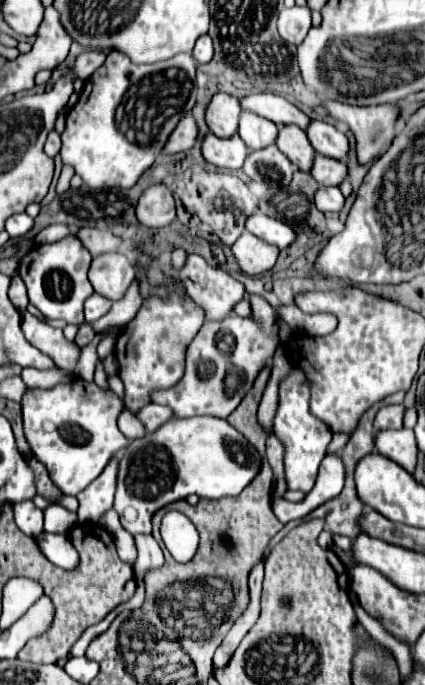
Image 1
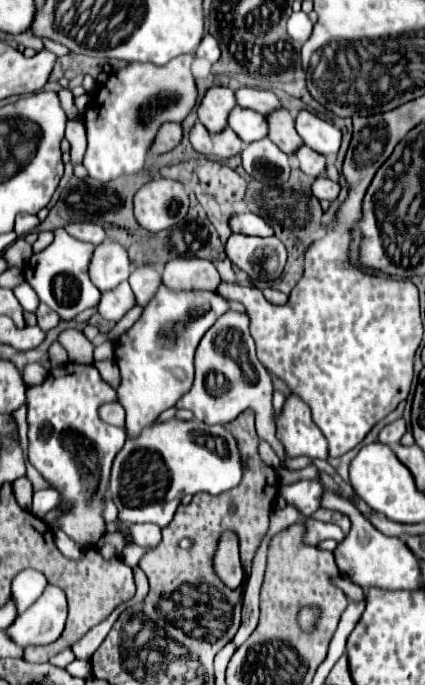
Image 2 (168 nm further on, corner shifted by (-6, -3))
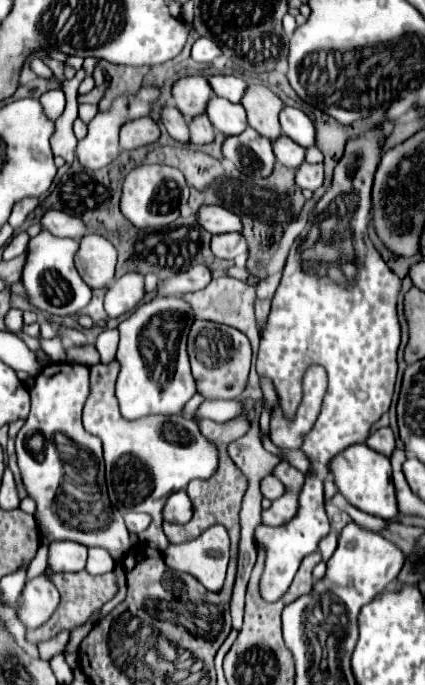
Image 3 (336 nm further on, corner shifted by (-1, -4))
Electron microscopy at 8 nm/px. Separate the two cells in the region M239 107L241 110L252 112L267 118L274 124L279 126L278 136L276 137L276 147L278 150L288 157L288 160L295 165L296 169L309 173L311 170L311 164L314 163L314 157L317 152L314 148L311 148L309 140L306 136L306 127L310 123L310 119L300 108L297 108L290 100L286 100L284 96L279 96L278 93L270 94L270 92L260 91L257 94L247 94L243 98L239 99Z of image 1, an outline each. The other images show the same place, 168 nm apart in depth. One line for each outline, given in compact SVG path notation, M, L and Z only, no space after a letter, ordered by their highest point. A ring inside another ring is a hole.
M269 91L247 94L239 99L239 107L243 111L267 118L279 127L294 124L306 131L311 119L284 96L279 96L278 93L270 94Z
M294 124L281 125L275 143L278 150L288 157L296 169L310 172L317 152L311 148L304 129Z

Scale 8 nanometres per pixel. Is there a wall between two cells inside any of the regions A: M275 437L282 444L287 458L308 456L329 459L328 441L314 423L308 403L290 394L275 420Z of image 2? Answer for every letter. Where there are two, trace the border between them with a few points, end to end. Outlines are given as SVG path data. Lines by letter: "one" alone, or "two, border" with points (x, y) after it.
A: one

